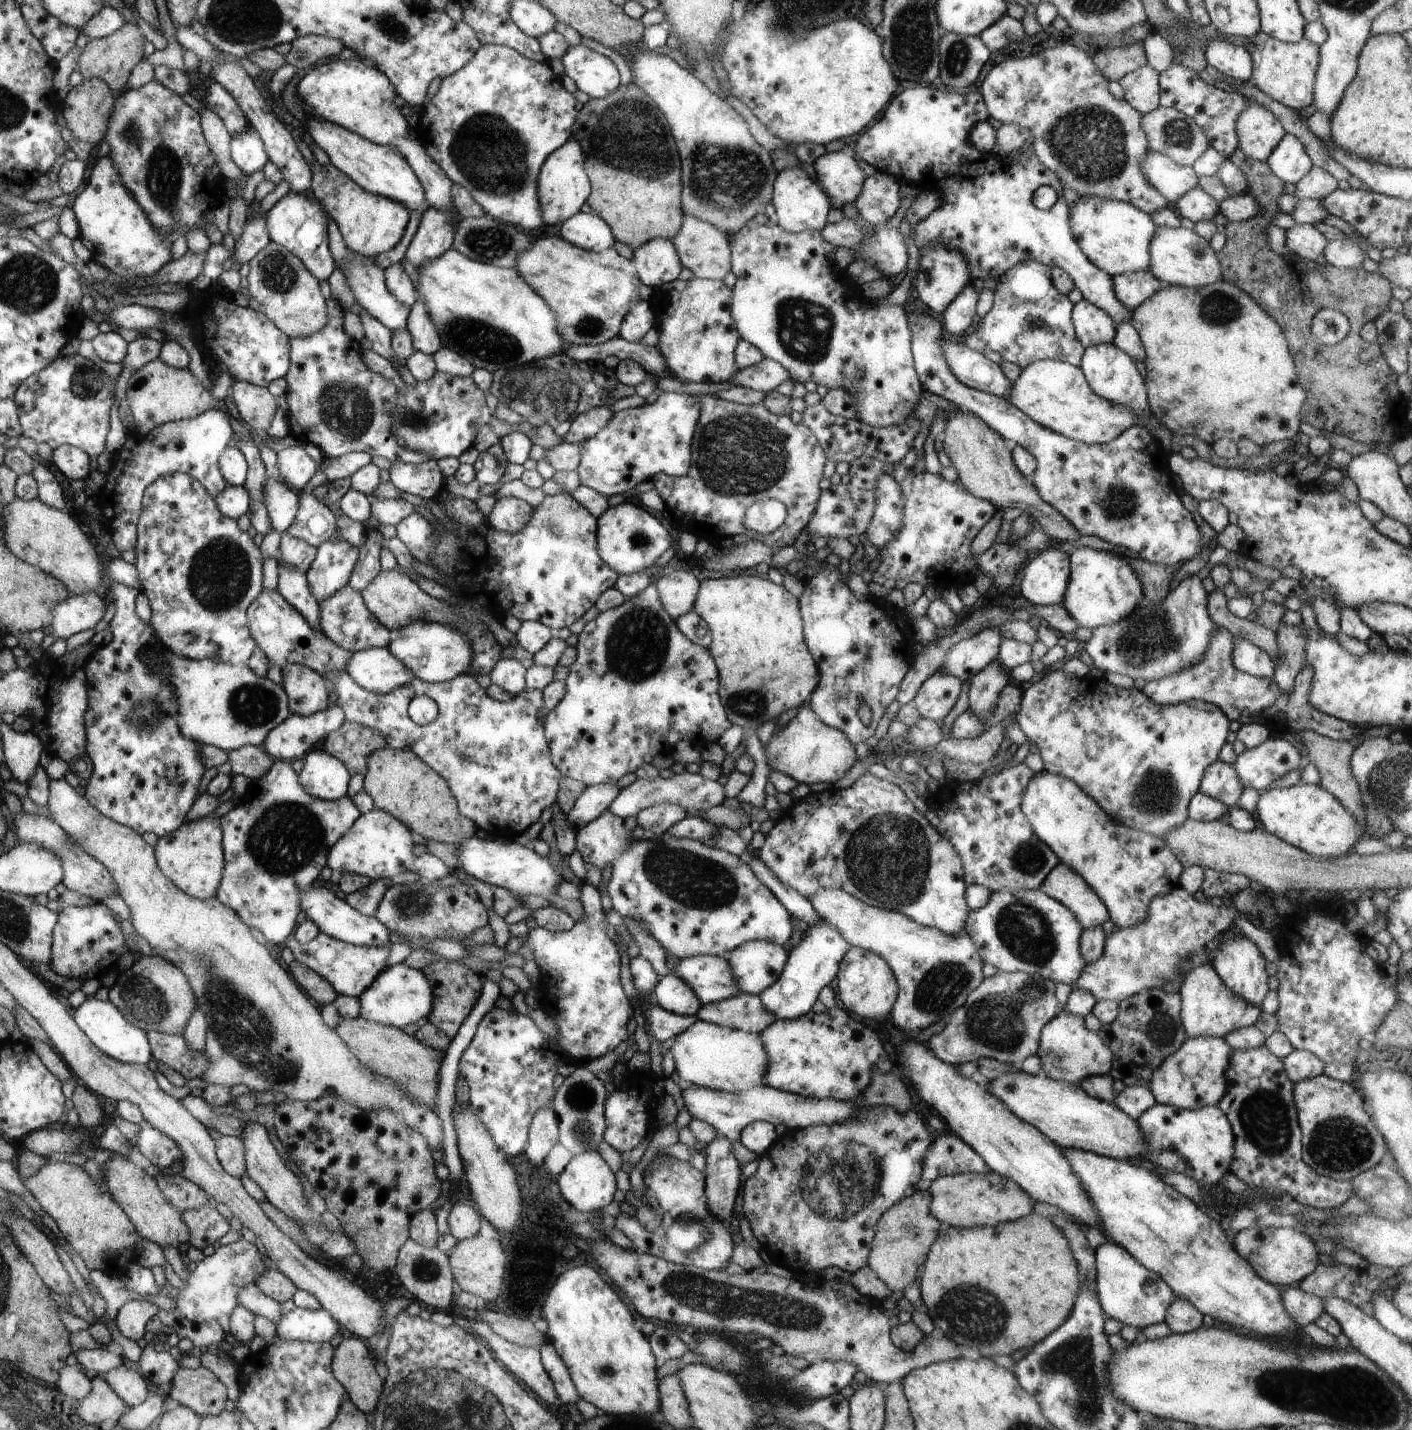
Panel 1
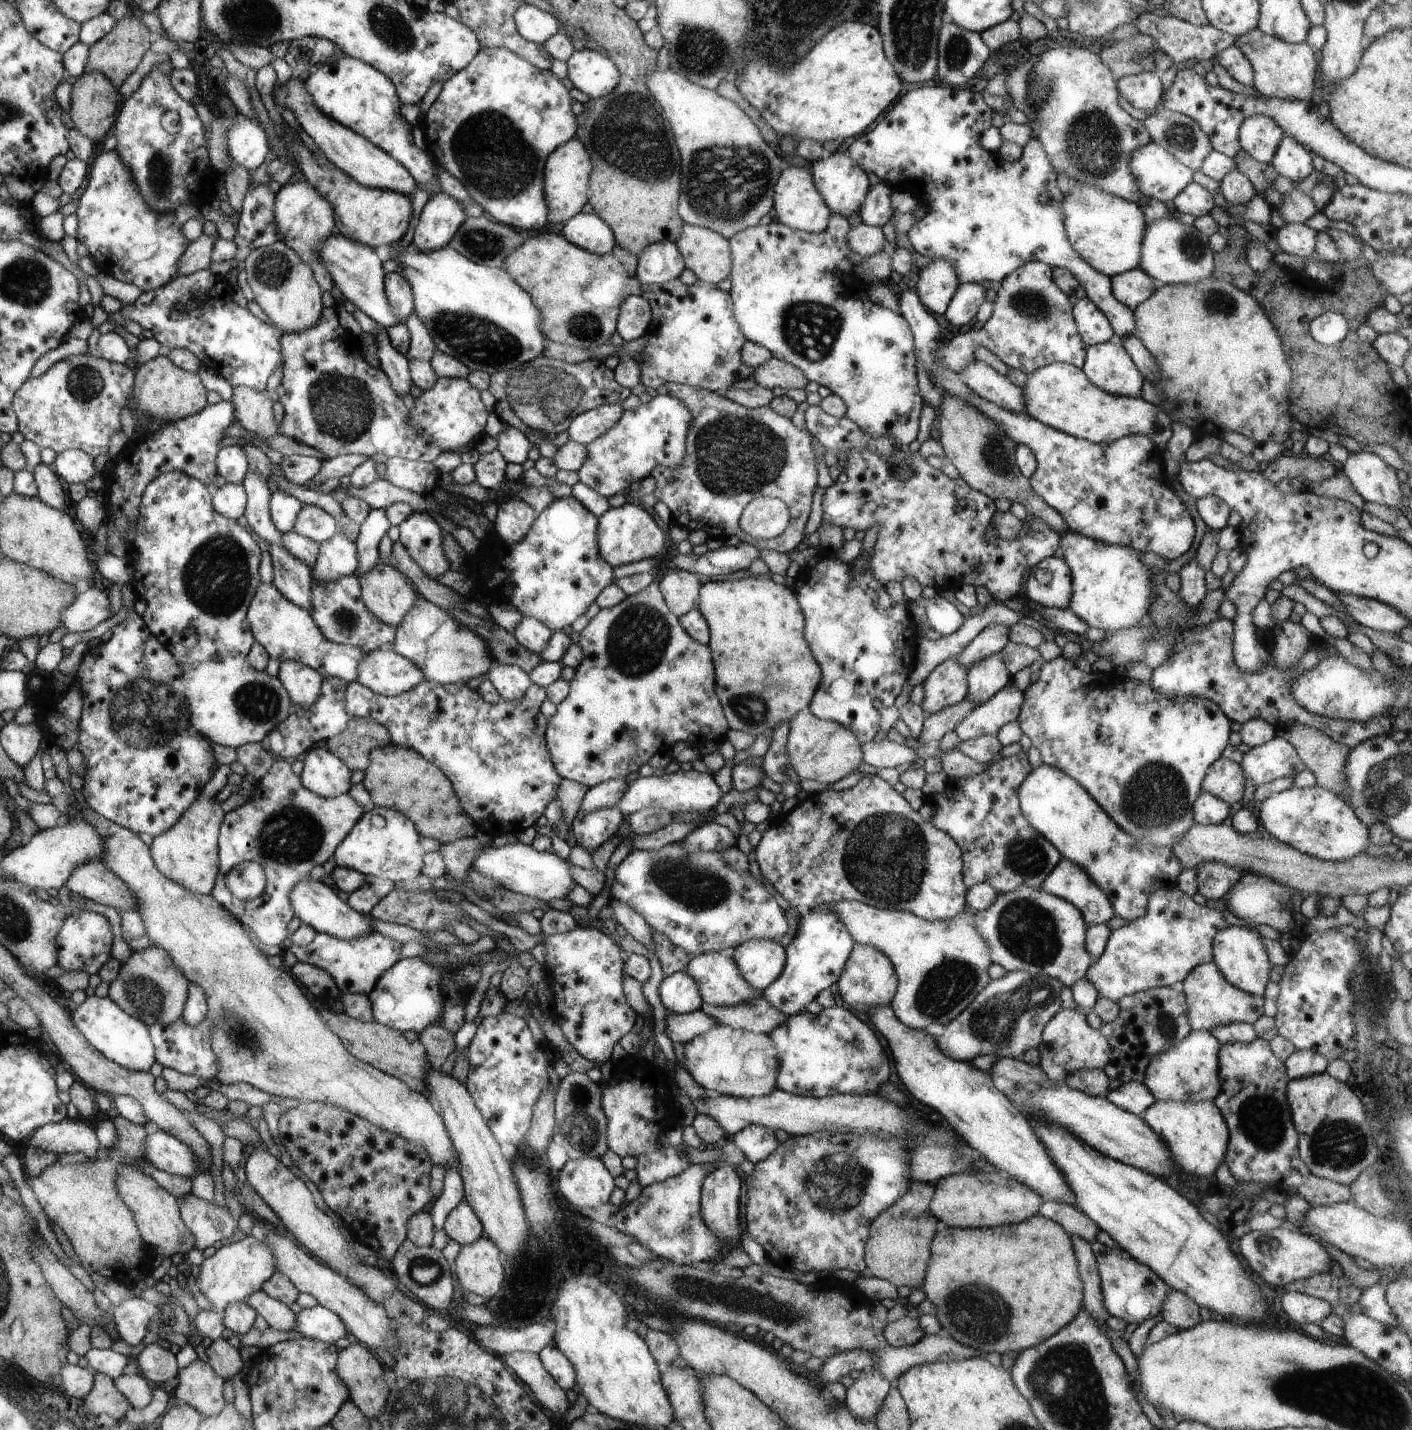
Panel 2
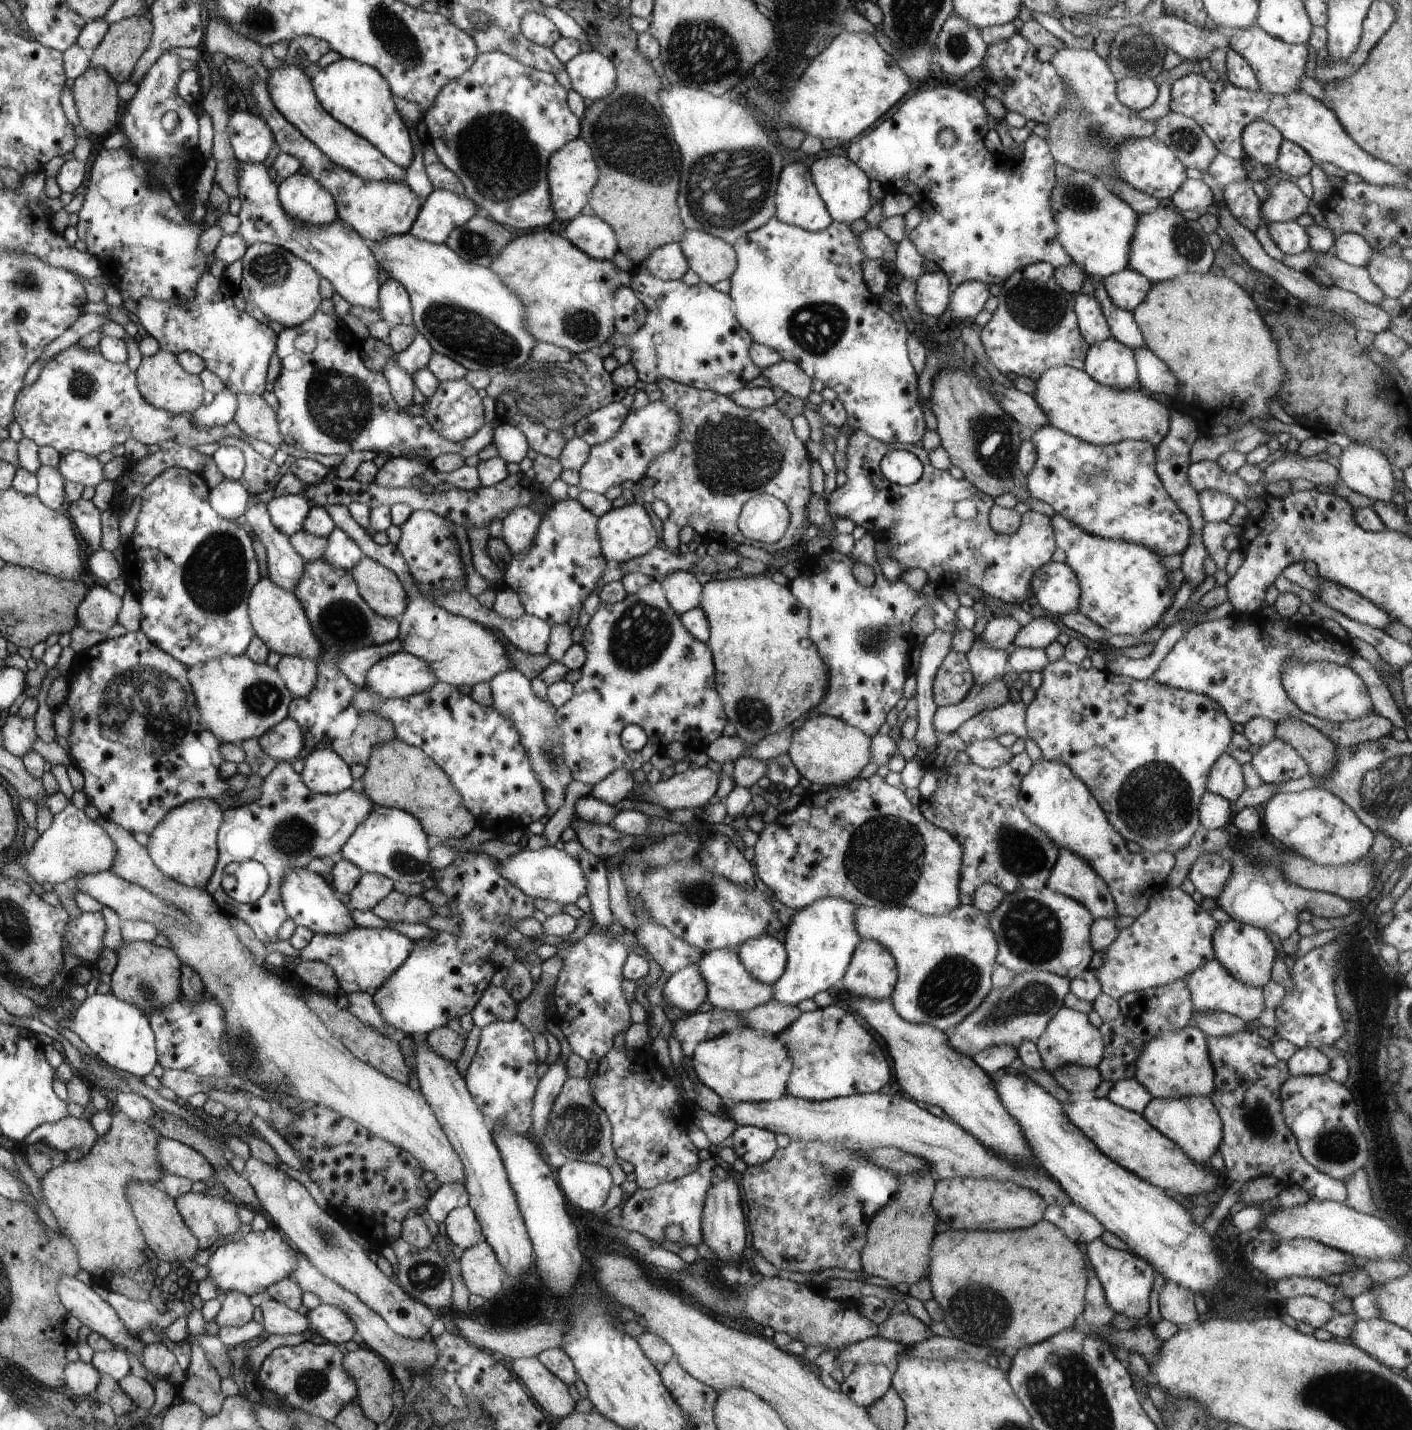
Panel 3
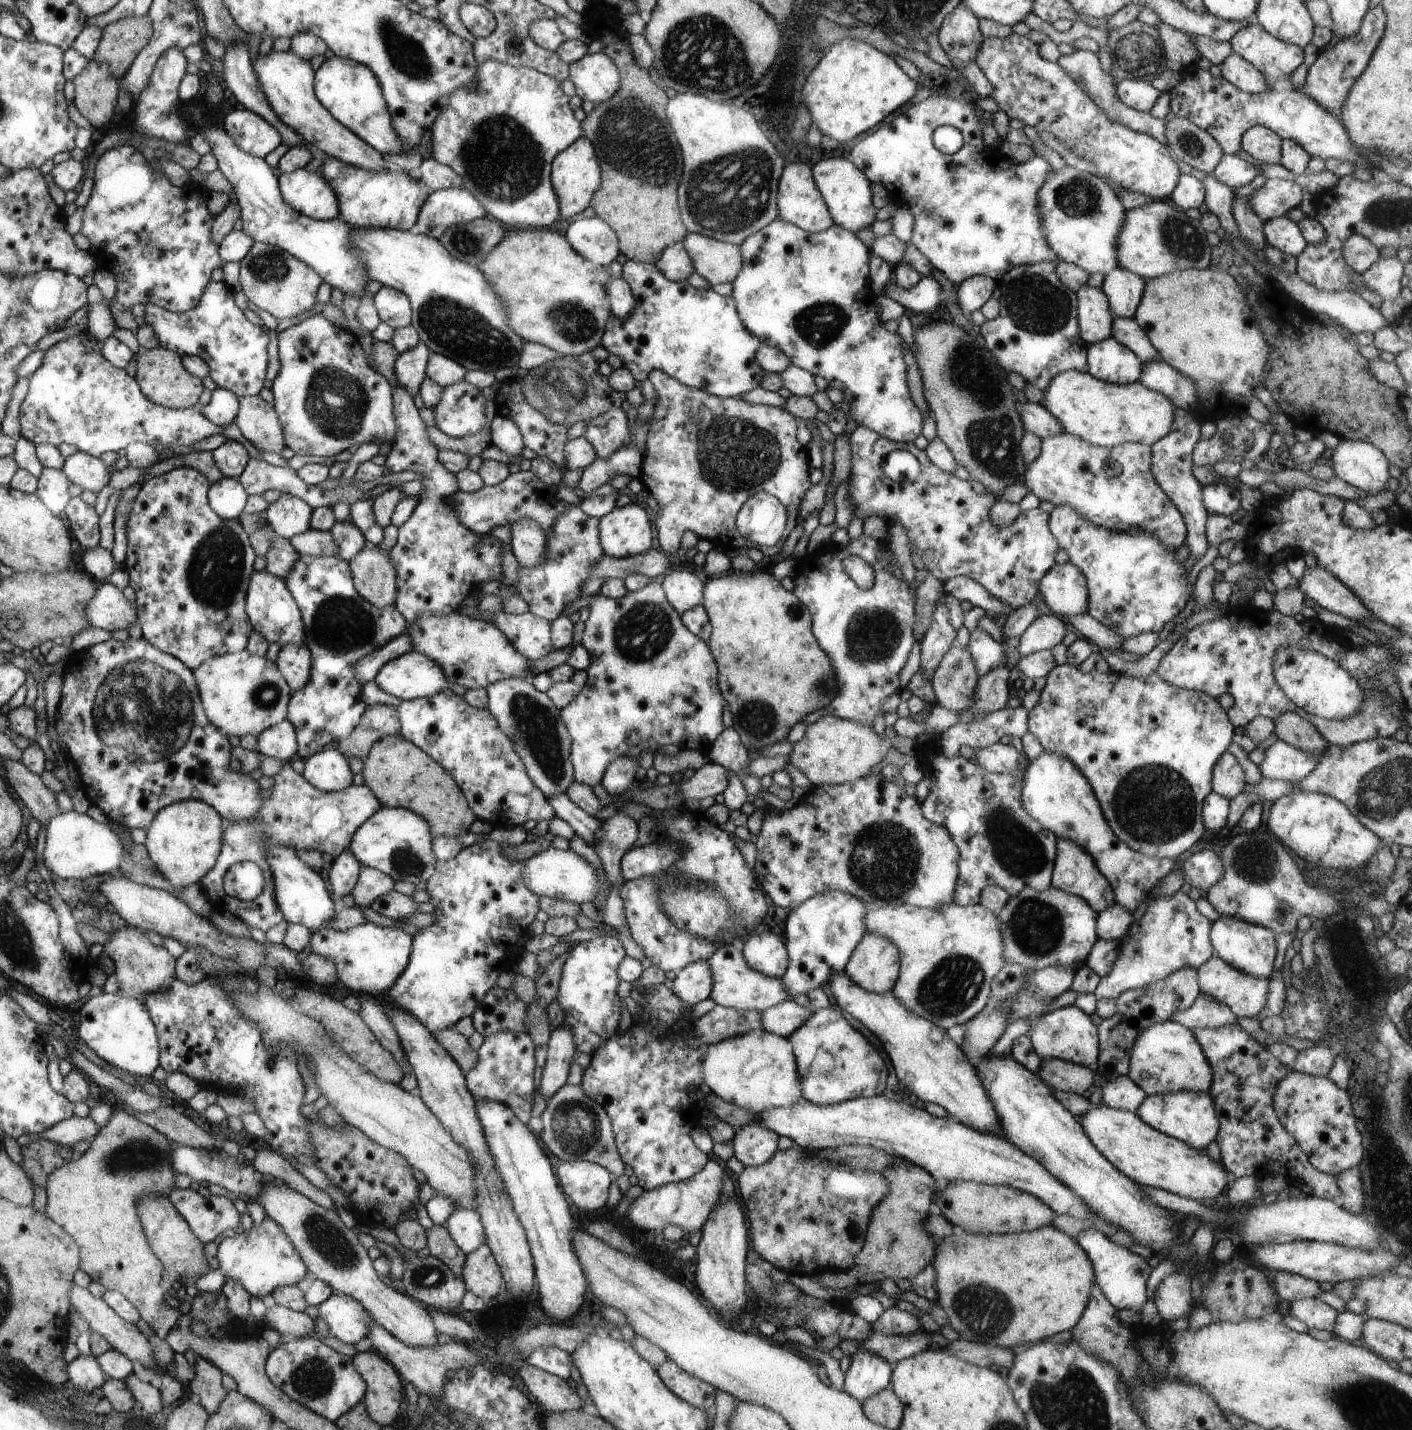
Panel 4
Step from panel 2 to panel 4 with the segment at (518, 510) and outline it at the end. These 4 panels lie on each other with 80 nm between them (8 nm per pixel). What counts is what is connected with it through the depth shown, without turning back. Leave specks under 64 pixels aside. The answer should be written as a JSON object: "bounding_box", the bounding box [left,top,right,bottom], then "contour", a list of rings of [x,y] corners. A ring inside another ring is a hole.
{"bounding_box":[510,519,547,567],"contour":[[[520,519],[511,524],[513,535],[510,546],[520,567],[538,567],[547,560],[547,536],[531,519]]]}

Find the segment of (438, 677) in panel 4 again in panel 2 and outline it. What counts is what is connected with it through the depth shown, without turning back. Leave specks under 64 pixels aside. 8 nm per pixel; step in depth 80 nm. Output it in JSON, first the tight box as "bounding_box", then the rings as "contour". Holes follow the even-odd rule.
{"bounding_box":[358,646,426,697],"contour":[[[384,646],[370,651],[359,665],[358,682],[379,695],[395,697],[426,680],[423,670],[408,657]]]}

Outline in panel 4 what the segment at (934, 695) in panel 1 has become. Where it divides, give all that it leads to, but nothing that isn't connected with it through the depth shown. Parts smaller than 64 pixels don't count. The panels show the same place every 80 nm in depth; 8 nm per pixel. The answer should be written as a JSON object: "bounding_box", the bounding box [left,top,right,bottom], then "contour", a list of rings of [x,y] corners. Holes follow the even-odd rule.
{"bounding_box":[931,644,979,713],"contour":[[[953,644],[931,676],[937,704],[960,713],[973,705],[979,672],[967,647]]]}

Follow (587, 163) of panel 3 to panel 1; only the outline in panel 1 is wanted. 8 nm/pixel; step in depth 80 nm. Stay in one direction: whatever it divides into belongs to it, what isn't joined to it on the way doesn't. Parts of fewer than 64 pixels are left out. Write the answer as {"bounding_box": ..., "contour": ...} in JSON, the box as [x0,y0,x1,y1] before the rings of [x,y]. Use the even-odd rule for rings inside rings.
{"bounding_box":[538,138,591,224],"contour":[[[570,138],[568,143],[550,154],[544,166],[540,168],[538,196],[546,224],[562,224],[584,206],[586,198],[591,193],[591,184],[584,168],[585,160],[578,141]]]}

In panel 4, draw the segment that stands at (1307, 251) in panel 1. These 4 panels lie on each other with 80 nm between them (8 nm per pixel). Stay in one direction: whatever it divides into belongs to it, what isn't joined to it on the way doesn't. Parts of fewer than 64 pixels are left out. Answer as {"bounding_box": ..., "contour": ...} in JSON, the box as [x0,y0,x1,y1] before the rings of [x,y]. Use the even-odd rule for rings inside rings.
{"bounding_box":[1263,216,1308,257],"contour":[[[1284,216],[1266,221],[1263,233],[1270,246],[1284,252],[1285,255],[1297,257],[1308,245],[1299,225]]]}

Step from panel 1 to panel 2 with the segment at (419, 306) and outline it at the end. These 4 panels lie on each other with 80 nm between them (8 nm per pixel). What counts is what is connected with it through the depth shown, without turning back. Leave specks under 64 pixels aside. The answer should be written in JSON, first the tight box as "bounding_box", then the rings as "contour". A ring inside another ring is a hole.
{"bounding_box":[404,311,437,361],"contour":[[[412,311],[406,324],[410,333],[410,344],[407,354],[404,356],[410,361],[429,361],[435,354],[437,348],[433,338],[429,335],[428,329],[424,326],[423,320]]]}

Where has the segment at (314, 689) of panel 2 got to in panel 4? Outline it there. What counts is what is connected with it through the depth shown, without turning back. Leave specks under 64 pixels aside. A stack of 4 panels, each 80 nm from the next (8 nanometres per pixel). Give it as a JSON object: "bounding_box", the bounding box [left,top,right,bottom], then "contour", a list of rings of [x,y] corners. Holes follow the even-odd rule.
{"bounding_box":[276,643,312,691],"contour":[[[288,643],[281,646],[276,664],[292,691],[299,691],[311,680],[312,662],[312,652],[308,646]]]}

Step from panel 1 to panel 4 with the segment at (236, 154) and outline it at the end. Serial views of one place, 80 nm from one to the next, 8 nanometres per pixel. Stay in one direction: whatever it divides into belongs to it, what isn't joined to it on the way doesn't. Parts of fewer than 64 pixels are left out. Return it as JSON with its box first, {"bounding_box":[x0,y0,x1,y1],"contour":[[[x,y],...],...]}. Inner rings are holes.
{"bounding_box":[223,108,283,157],"contour":[[[246,108],[233,110],[223,118],[226,132],[243,151],[262,157],[283,144],[281,132],[264,117]]]}

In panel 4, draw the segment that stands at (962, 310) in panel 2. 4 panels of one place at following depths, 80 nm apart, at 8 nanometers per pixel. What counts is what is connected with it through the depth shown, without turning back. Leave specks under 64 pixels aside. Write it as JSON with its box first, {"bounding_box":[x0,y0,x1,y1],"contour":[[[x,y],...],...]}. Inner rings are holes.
{"bounding_box":[958,275,998,313],"contour":[[[976,275],[963,280],[958,288],[958,306],[965,313],[978,310],[992,298],[998,280],[986,275]]]}

